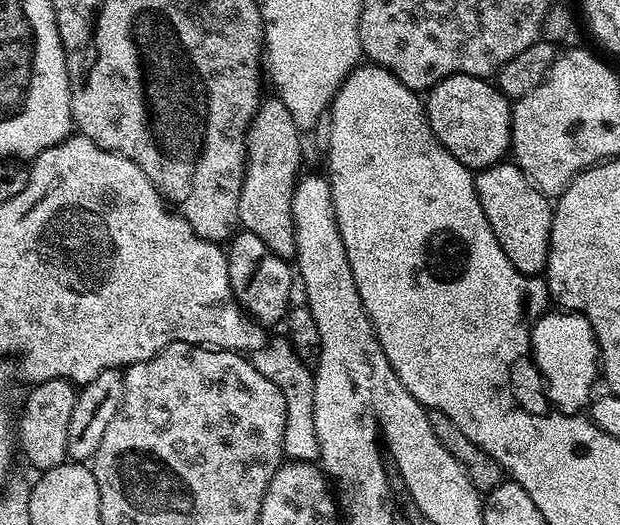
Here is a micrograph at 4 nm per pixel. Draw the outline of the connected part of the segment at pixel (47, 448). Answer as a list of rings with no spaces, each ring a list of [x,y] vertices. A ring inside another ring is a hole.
[[[49,380],[33,385],[22,404],[22,422],[17,423],[16,438],[22,442],[26,460],[37,470],[55,468],[67,463],[68,421],[72,419],[72,406],[76,406],[78,392],[68,380]]]

